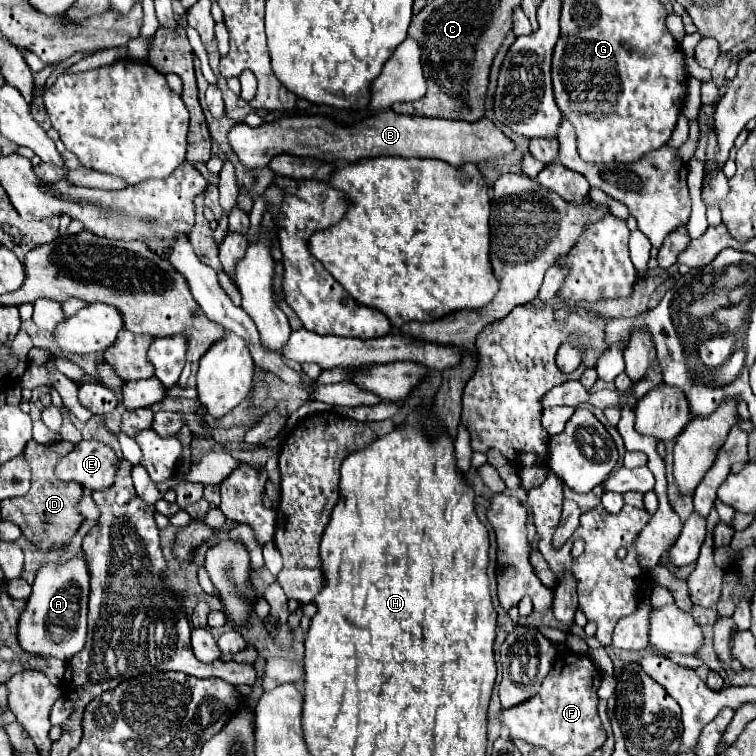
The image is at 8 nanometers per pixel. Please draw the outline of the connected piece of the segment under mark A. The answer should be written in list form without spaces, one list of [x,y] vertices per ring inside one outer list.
[[[77,554],[67,562],[45,562],[35,574],[33,592],[19,622],[19,644],[23,650],[65,662],[83,650],[87,638],[87,598],[89,568],[83,554]]]

